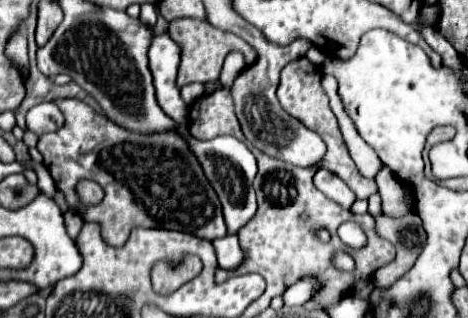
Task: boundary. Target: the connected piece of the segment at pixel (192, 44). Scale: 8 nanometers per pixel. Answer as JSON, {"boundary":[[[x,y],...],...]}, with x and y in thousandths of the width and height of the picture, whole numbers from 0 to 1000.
{"boundary":[[[380,57],[363,75],[359,107],[368,113],[368,126],[376,126],[376,138],[385,138],[385,208],[380,208],[380,245],[376,245],[380,270],[397,270],[406,258],[462,252],[470,239],[487,160],[513,157],[524,176],[526,208],[536,208],[549,189],[549,167],[519,123],[491,101],[474,101],[432,63]]]}

